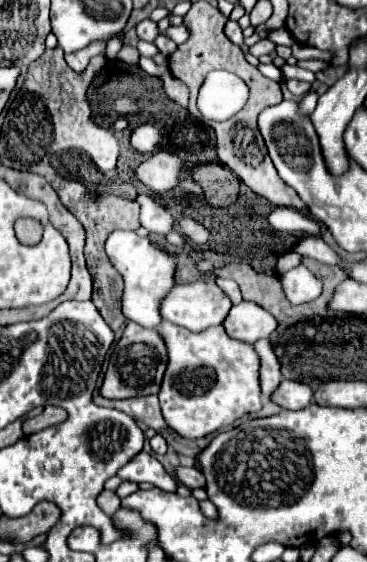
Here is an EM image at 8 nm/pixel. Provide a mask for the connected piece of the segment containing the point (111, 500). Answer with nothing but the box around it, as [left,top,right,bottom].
[97,491,121,515]

